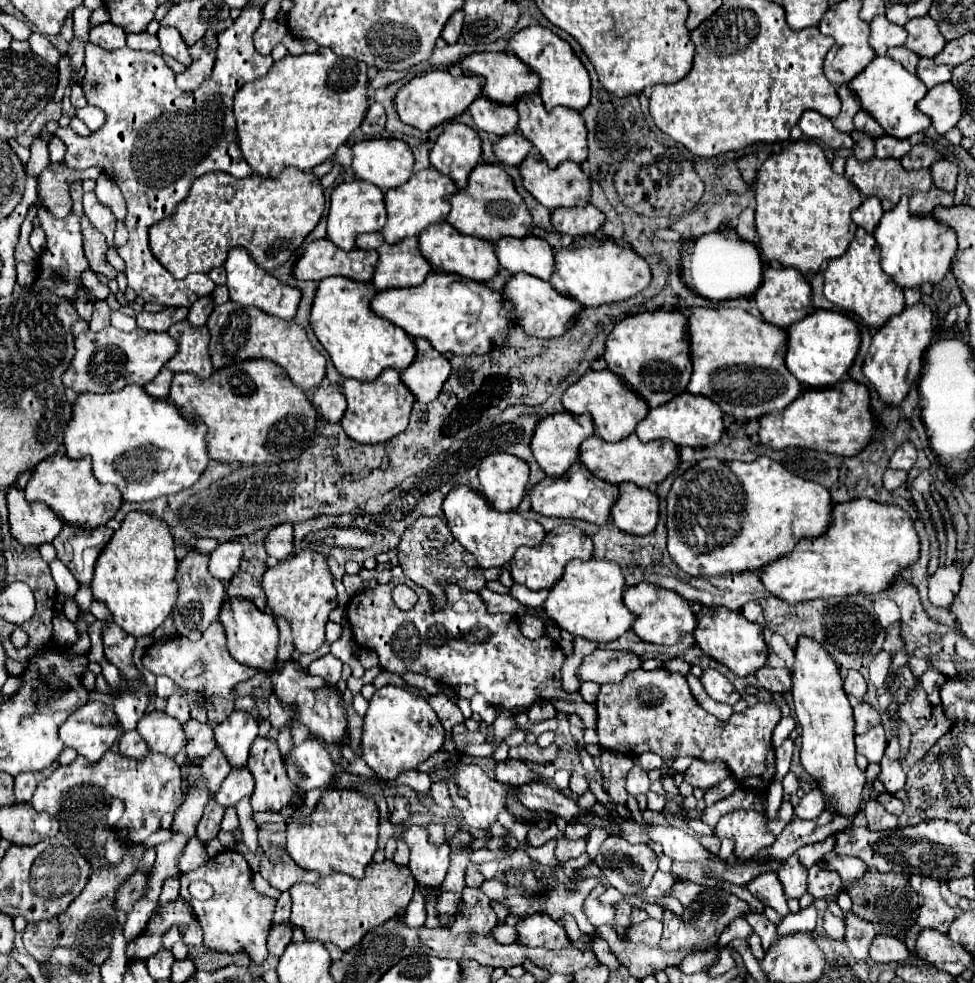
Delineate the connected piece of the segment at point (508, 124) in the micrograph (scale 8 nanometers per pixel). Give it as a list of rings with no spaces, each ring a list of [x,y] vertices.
[[[478,96],[470,104],[468,110],[470,110],[478,130],[492,132],[496,136],[504,136],[504,134],[510,134],[512,130],[516,130],[518,114],[516,114],[514,106],[504,106],[500,102],[492,102],[484,96]]]

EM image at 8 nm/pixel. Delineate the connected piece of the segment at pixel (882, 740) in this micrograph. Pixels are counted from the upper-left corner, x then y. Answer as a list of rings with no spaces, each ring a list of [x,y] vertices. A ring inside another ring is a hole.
[[[876,726],[860,736],[856,736],[856,750],[868,758],[868,762],[880,762],[886,750],[886,732],[882,726]]]

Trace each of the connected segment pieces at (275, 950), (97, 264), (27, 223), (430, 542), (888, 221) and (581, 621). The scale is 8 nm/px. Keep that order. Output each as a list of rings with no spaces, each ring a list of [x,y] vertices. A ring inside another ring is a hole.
[[[284,924],[288,926],[286,930],[276,930],[276,932],[270,932],[268,934],[268,952],[274,954],[276,958],[280,958],[286,950],[286,946],[292,942],[292,934],[290,934],[290,924]]]
[[[86,214],[80,216],[80,228],[82,228],[84,252],[90,262],[90,270],[96,274],[104,274],[106,278],[116,278],[114,266],[108,264],[108,260],[106,260],[106,250],[108,250],[106,236],[92,226],[92,222],[88,220]]]
[[[32,203],[29,213],[20,229],[20,237],[18,244],[15,248],[14,257],[16,262],[25,262],[37,265],[39,255],[31,248],[29,243],[29,236],[33,230],[32,220],[36,217],[37,208],[36,203]],[[38,255],[38,258],[36,258]]]
[[[418,518],[412,526],[408,526],[398,546],[398,560],[404,574],[414,584],[430,592],[442,592],[448,584],[458,584],[470,592],[480,592],[486,586],[484,570],[478,566],[476,558],[468,554],[458,540],[452,538],[442,518]]]
[[[908,198],[898,202],[890,212],[884,214],[880,226],[874,232],[876,244],[882,254],[882,270],[896,282],[896,286],[904,288],[920,288],[922,284],[940,284],[950,270],[954,252],[956,252],[956,236],[944,224],[938,224],[932,216],[914,218],[908,210]]]
[[[596,558],[570,560],[560,582],[556,582],[556,586],[550,590],[544,602],[544,610],[558,628],[570,632],[572,636],[604,646],[632,628],[634,616],[622,602],[624,588],[624,576],[620,574],[620,568],[614,566],[614,562]]]

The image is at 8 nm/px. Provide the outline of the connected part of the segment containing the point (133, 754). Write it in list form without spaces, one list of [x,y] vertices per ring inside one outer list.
[[[136,730],[134,732],[124,732],[118,746],[120,746],[120,754],[124,754],[128,758],[140,760],[148,754],[148,746],[144,746],[144,742],[140,742],[140,734],[136,734]]]

